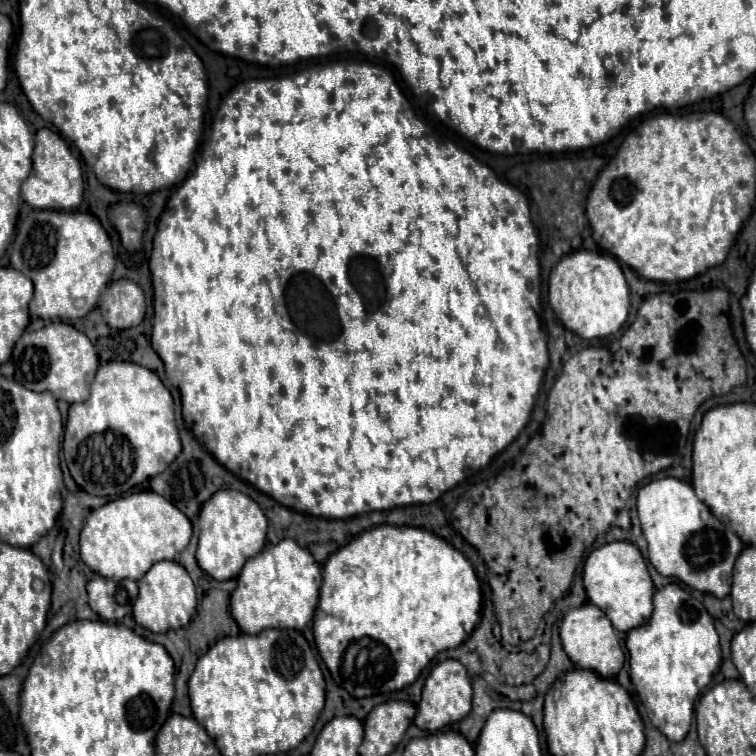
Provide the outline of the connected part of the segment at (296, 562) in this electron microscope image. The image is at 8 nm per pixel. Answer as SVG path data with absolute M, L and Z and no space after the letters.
M285 538L277 544L267 544L257 556L249 558L237 576L237 588L231 594L231 616L245 634L257 634L265 628L295 628L303 630L313 618L321 588L321 566L307 548L301 548L295 540Z

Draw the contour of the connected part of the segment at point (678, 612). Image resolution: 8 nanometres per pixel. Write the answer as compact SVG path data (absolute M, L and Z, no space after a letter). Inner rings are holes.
M675 582L655 590L653 606L655 608L653 608L651 618L643 626L637 626L627 634L625 646L629 650L629 666L631 666L629 676L653 726L659 728L669 740L681 742L691 728L697 696L711 682L713 674L717 672L721 664L719 636L713 626L713 618L709 616L703 602L699 602L691 592L687 592Z

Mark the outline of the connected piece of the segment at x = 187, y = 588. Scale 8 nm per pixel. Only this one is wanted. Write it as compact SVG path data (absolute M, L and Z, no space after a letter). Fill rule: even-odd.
M161 560L151 566L151 570L139 580L139 596L133 604L133 618L137 624L151 632L177 630L189 624L197 608L197 592L191 576L173 560Z

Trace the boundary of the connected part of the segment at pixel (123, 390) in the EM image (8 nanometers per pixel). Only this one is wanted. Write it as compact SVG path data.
M107 362L101 364L91 384L89 400L69 406L65 424L63 456L73 480L93 496L119 498L127 496L133 486L161 474L181 452L179 432L173 416L173 396L159 376L135 362Z

